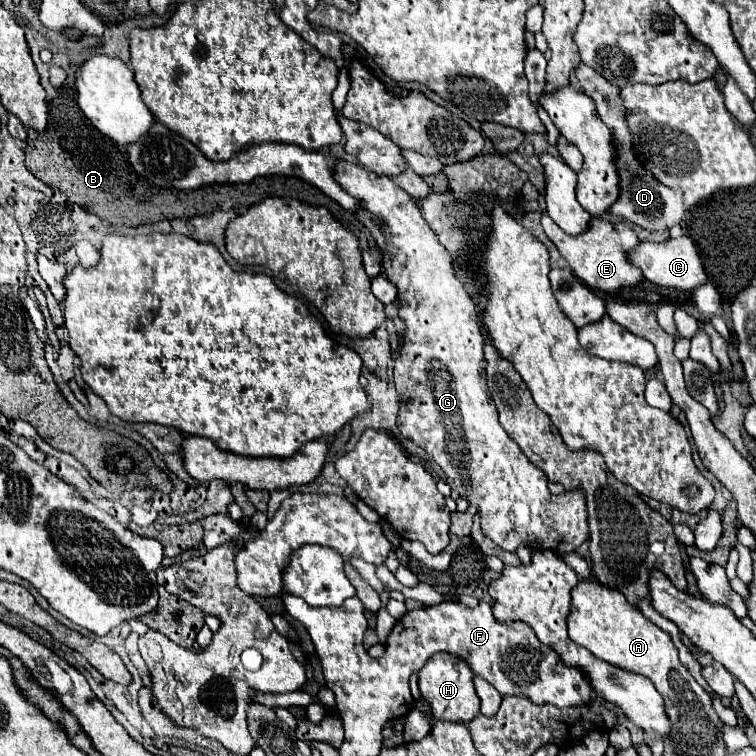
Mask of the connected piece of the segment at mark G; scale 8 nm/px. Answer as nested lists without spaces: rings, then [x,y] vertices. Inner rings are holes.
[[[338,159],[334,177],[340,181],[344,191],[362,201],[364,211],[356,217],[376,239],[384,253],[386,277],[398,287],[398,311],[406,323],[406,337],[400,357],[394,361],[394,383],[398,395],[408,399],[408,405],[398,415],[400,435],[422,447],[426,455],[442,467],[448,477],[448,485],[458,491],[462,499],[478,507],[482,533],[504,551],[516,551],[520,545],[544,547],[560,555],[576,551],[588,539],[586,495],[580,489],[566,491],[564,495],[552,495],[548,491],[548,477],[544,471],[530,463],[530,459],[502,429],[484,379],[484,339],[478,329],[476,307],[452,269],[450,253],[444,245],[440,245],[436,233],[424,221],[414,199],[390,177],[376,175],[342,159]]]

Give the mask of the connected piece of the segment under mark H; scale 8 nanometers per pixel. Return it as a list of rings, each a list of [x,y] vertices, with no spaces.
[[[436,653],[436,655],[432,655],[432,659],[428,659],[428,663],[420,669],[418,677],[420,677],[420,681],[418,681],[420,683],[420,693],[430,703],[432,713],[434,713],[436,719],[468,723],[478,715],[480,699],[474,691],[472,669],[458,655],[454,655],[454,653]]]

